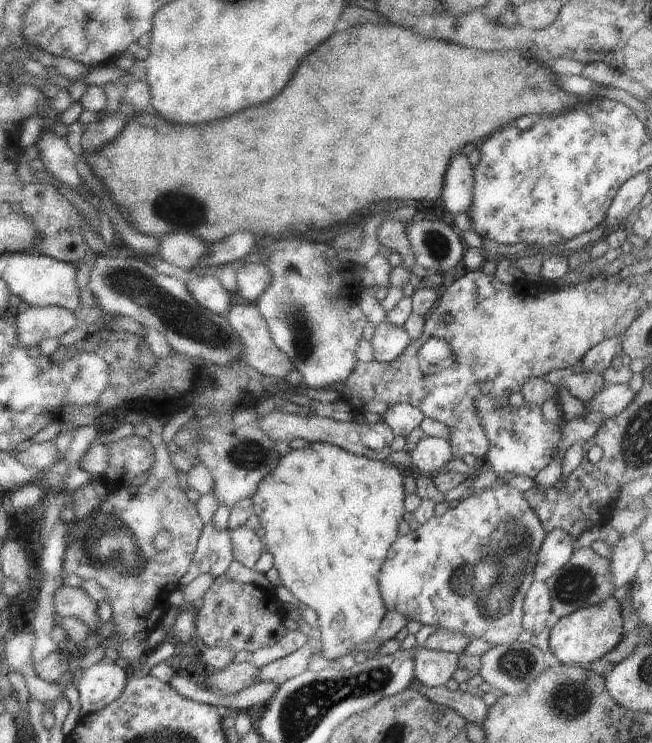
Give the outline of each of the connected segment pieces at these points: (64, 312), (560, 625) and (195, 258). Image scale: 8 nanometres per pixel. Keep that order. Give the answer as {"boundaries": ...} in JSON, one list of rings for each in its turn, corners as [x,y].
{"boundaries":[[[[32,307],[25,312],[15,313],[18,342],[22,346],[36,346],[44,338],[56,338],[74,330],[80,320],[71,310],[57,307]]],[[[610,596],[594,606],[584,606],[559,618],[552,626],[549,638],[551,659],[572,666],[591,664],[616,648],[624,636],[623,626],[622,606],[616,597]]],[[[172,233],[160,237],[158,241],[155,256],[183,270],[196,271],[198,262],[210,252],[210,244],[193,234]]]]}

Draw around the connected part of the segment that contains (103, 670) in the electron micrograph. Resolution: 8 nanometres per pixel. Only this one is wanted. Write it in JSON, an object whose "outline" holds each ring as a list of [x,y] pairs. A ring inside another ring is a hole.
{"outline":[[[110,658],[86,668],[76,684],[80,714],[85,715],[108,706],[124,690],[130,669]]]}

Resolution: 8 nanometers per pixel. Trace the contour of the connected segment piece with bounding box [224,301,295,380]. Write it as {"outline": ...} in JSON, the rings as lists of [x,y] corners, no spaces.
{"outline":[[[234,302],[224,318],[230,324],[230,330],[234,330],[234,334],[238,334],[238,342],[242,344],[240,350],[244,354],[245,362],[257,370],[260,378],[270,377],[271,379],[285,380],[286,376],[295,370],[287,353],[282,352],[272,340],[266,320],[262,318],[262,314],[256,306],[246,302]]]}

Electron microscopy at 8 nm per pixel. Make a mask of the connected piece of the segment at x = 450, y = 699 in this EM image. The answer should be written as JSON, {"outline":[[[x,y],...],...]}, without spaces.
{"outline":[[[419,682],[414,690],[420,692],[426,700],[458,712],[472,724],[482,727],[482,722],[486,720],[488,705],[480,697],[470,694],[464,686],[452,691],[446,685],[428,688]]]}

